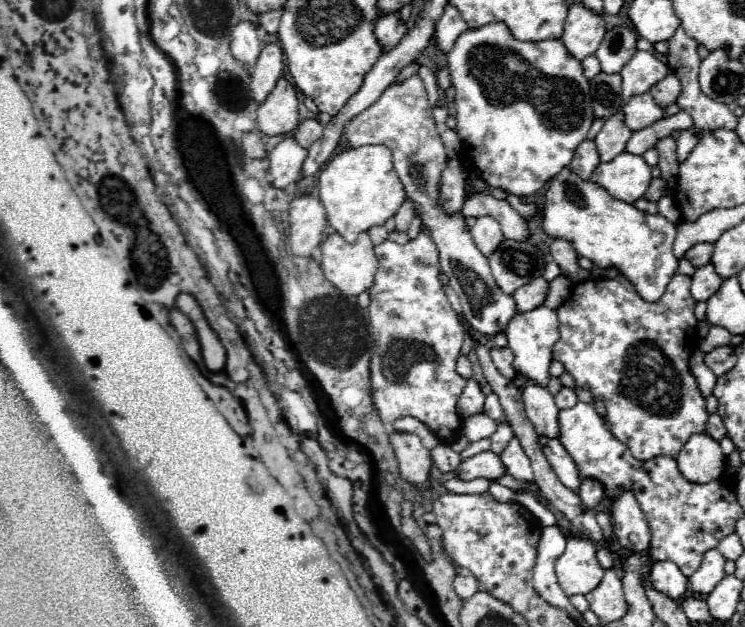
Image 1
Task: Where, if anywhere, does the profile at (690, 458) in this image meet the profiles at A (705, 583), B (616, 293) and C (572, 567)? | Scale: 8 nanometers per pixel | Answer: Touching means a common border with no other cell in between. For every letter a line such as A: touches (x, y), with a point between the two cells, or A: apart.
A: apart
B: touches (687, 441)
C: apart

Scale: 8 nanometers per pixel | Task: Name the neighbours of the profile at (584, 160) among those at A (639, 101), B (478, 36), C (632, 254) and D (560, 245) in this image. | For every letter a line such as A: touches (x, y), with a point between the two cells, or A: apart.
A: apart
B: touches (575, 151)
C: touches (577, 174)
D: apart

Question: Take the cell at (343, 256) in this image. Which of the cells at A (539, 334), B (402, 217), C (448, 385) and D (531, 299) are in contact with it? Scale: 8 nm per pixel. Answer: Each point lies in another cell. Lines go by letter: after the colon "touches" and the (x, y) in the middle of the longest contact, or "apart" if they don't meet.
A: apart
B: apart
C: touches (376, 268)
D: apart

